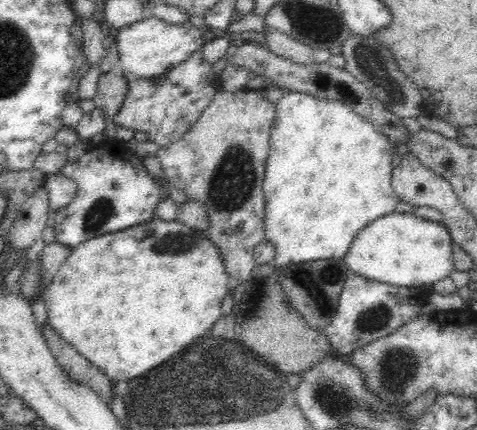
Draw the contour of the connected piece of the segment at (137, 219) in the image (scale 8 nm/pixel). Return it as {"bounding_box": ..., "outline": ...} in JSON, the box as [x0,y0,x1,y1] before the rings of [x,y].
{"bounding_box":[47,148,167,249],"outline":[[[90,148],[73,163],[61,166],[57,174],[77,184],[74,200],[64,208],[49,209],[47,214],[47,226],[52,228],[55,241],[69,249],[96,236],[118,232],[150,220],[155,214],[158,199],[167,195],[166,184],[159,186],[152,181],[140,157],[132,154],[124,160],[110,148]]]}

